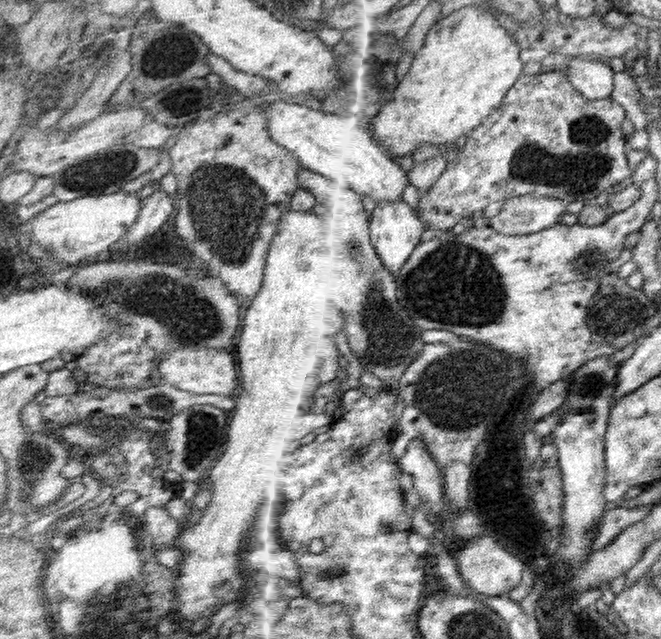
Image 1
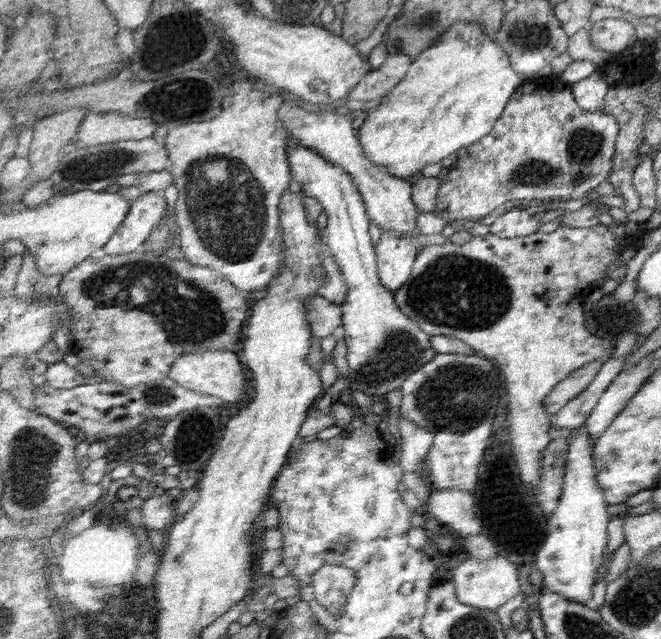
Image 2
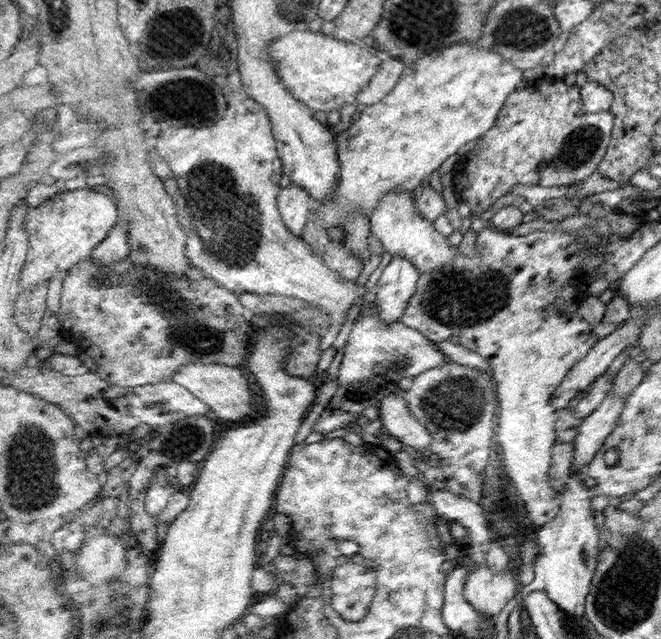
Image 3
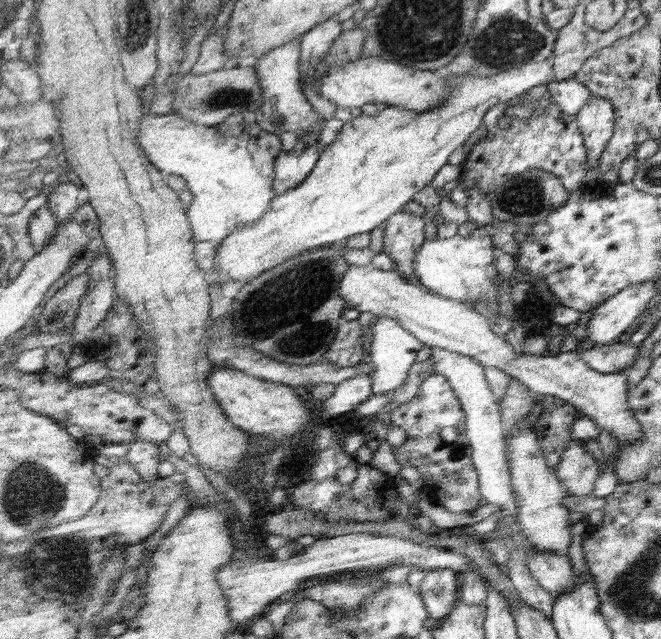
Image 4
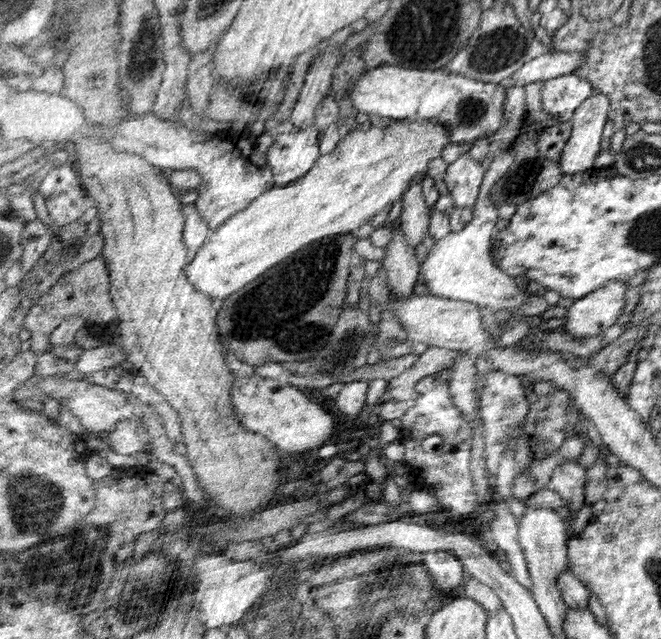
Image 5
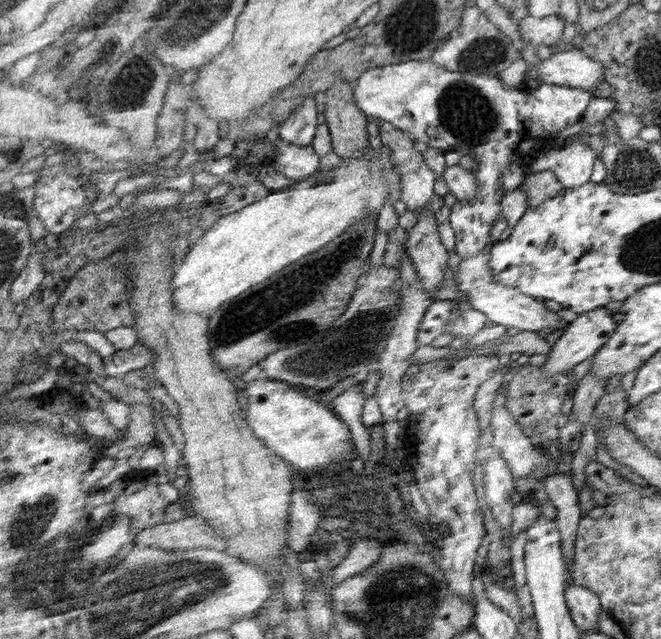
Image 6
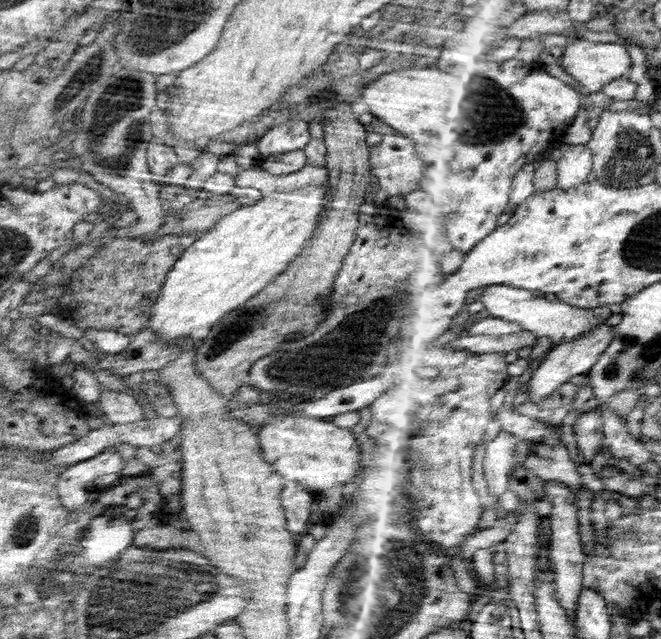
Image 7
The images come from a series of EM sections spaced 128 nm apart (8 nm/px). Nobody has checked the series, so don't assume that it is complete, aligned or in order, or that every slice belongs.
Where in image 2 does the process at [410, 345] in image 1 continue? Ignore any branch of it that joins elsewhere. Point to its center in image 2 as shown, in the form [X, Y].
[385, 346]

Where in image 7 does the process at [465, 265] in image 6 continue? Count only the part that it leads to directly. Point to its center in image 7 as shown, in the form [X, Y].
[562, 323]

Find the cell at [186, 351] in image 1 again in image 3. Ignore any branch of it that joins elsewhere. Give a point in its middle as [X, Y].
[226, 389]

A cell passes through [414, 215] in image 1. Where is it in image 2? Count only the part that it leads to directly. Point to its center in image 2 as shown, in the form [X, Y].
[396, 254]

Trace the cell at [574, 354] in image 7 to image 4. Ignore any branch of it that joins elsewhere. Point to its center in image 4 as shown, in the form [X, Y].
[609, 323]

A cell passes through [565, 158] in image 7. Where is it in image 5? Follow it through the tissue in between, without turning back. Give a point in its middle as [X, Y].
[589, 120]

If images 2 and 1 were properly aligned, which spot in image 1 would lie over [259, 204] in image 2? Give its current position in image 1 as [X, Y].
[258, 210]

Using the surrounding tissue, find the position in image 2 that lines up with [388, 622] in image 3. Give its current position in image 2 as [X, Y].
[371, 625]

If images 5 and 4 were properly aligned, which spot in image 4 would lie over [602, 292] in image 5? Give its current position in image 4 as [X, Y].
[610, 310]

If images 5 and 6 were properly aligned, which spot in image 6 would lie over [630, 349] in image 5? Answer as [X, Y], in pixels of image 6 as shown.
[625, 360]

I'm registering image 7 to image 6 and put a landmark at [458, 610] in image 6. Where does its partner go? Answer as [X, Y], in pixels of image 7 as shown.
[444, 595]

